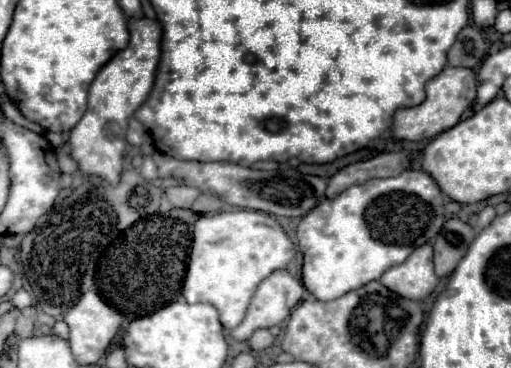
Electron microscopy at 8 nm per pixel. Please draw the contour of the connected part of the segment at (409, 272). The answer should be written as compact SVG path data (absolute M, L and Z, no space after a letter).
M417 247L417 251L413 251L405 263L385 271L379 281L389 287L389 291L405 299L423 301L437 285L433 247Z

